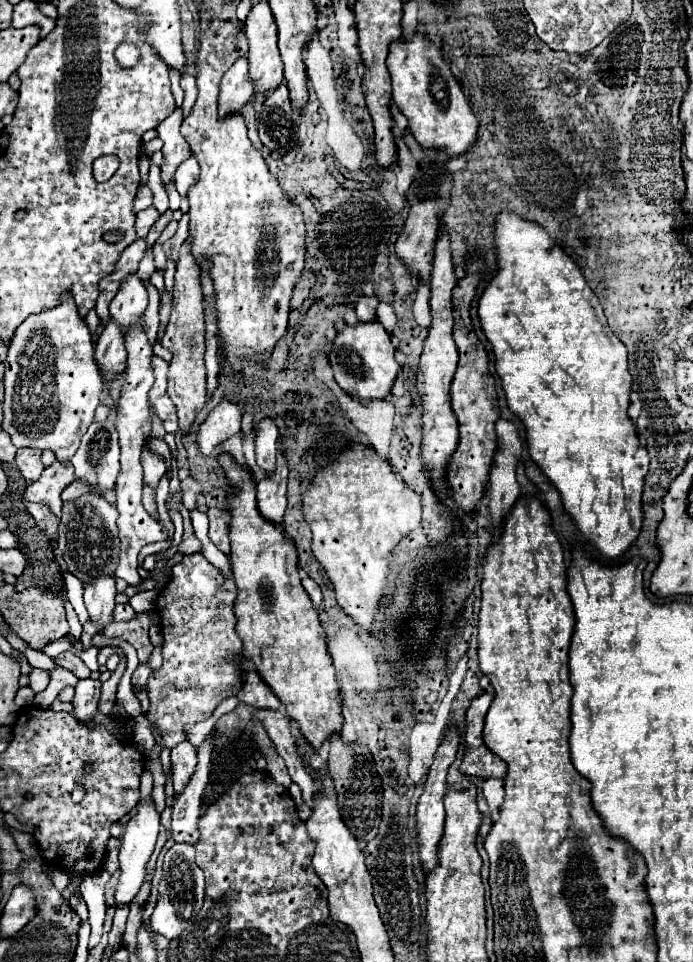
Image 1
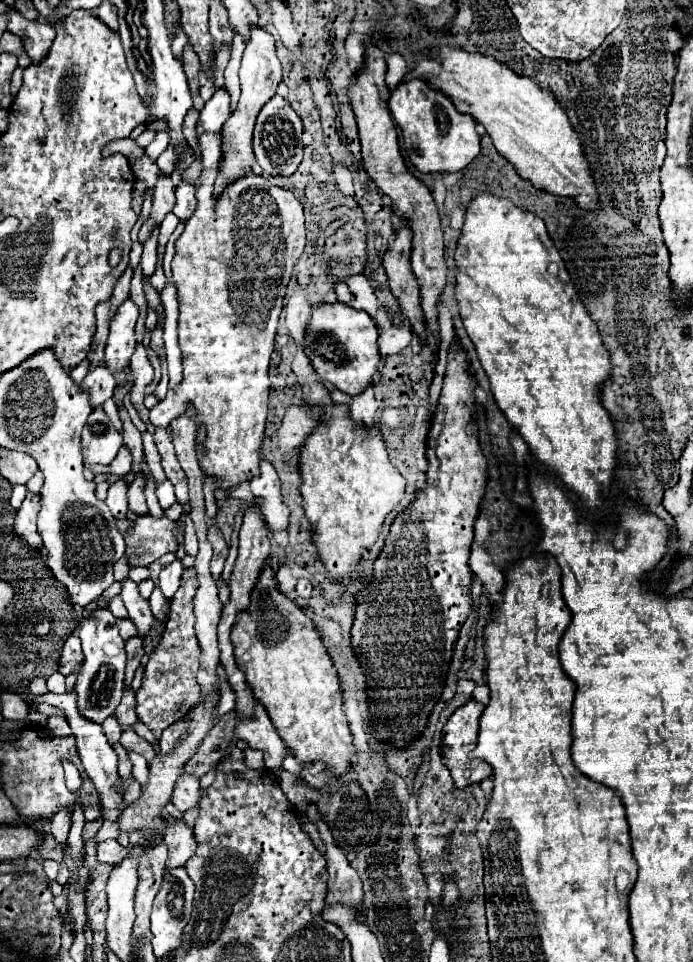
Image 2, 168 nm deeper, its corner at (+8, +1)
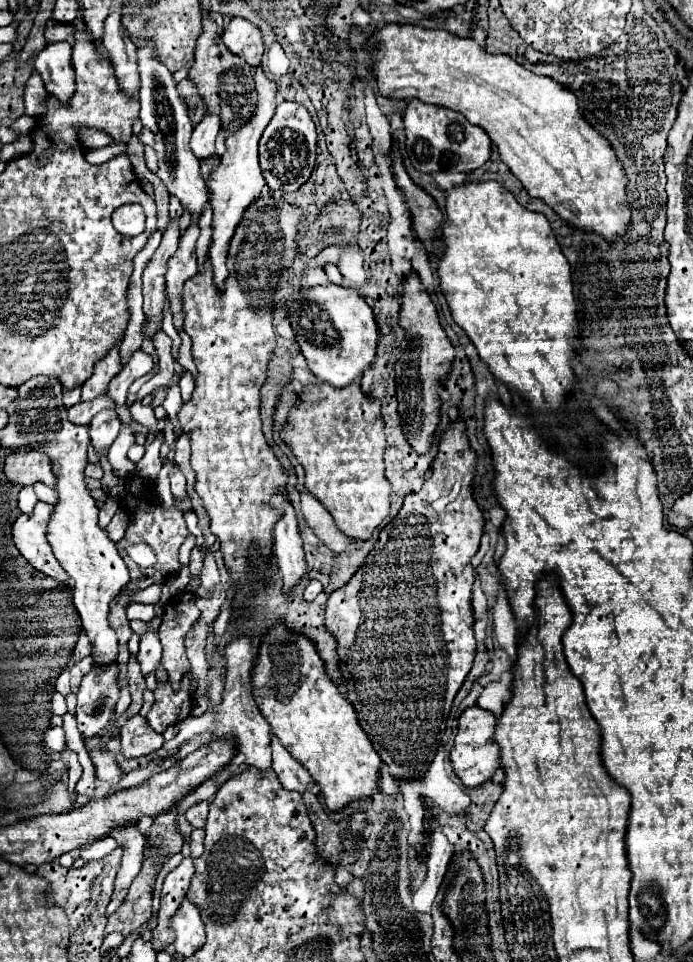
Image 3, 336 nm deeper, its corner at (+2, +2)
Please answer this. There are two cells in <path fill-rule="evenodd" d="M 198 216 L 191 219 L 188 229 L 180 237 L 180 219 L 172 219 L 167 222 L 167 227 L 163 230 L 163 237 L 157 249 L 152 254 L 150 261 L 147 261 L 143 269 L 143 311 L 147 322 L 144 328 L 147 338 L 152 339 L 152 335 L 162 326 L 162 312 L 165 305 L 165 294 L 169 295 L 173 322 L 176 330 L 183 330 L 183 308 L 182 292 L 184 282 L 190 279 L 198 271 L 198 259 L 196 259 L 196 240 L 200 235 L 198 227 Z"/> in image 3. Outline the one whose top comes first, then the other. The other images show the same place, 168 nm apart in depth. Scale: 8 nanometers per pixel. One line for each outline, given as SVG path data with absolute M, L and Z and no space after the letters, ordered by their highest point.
M198 216L191 219L188 229L179 237L178 248L167 261L165 275L166 294L169 295L173 322L176 330L183 330L182 292L184 282L198 271L196 259L196 240L200 235Z
M172 219L167 222L163 230L163 237L157 249L152 254L150 261L147 261L143 269L143 311L147 322L144 328L147 338L162 326L162 312L165 305L165 275L167 273L167 261L178 248L180 237L180 219Z

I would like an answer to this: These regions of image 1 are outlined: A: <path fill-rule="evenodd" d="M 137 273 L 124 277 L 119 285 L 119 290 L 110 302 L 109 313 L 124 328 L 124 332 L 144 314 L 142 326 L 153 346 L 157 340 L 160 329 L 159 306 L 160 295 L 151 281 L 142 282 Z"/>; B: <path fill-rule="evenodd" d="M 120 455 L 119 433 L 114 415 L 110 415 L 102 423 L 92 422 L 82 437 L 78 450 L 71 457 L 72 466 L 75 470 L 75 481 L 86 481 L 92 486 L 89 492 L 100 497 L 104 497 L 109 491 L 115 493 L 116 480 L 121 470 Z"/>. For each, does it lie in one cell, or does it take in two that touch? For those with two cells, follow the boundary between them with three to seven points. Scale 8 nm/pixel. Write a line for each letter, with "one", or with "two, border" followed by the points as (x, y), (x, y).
A: two, border (143, 282), (148, 300), (143, 311), (144, 313)
B: one

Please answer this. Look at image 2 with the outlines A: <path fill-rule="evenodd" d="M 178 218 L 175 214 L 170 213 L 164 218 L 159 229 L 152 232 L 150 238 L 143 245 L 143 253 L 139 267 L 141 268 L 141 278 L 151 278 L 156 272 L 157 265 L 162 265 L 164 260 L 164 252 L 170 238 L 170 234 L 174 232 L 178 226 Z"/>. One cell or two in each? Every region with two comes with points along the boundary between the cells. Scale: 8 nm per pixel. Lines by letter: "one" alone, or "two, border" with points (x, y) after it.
A: two, border (159, 229), (156, 241), (157, 264)

